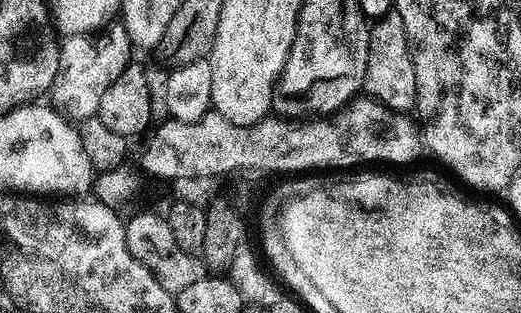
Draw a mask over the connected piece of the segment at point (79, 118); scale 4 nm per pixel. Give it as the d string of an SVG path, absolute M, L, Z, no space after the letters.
M113 25L100 37L73 35L60 42L58 76L50 91L50 102L60 114L76 124L83 124L99 115L106 88L110 88L110 84L122 76L122 72L130 65L131 58L128 57L134 54L134 47L123 25Z

